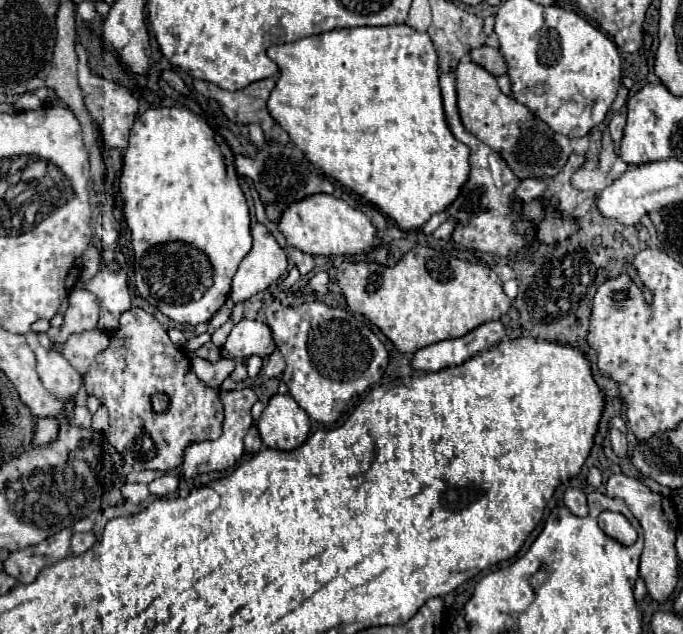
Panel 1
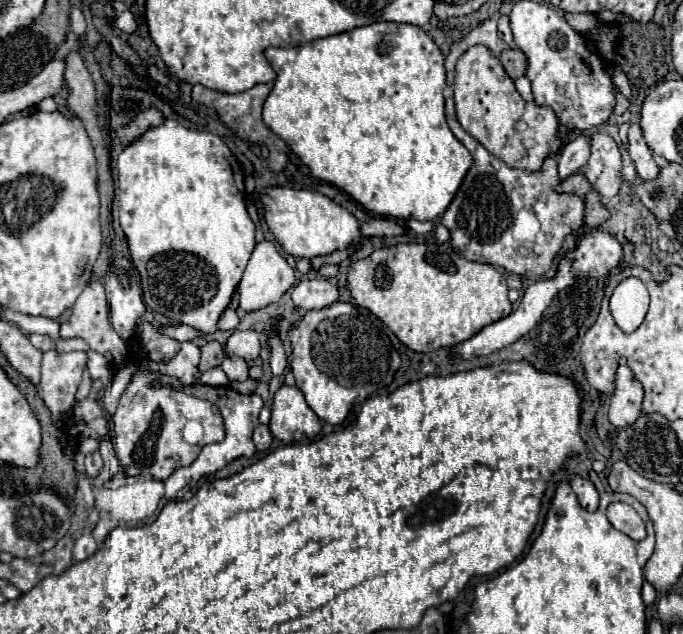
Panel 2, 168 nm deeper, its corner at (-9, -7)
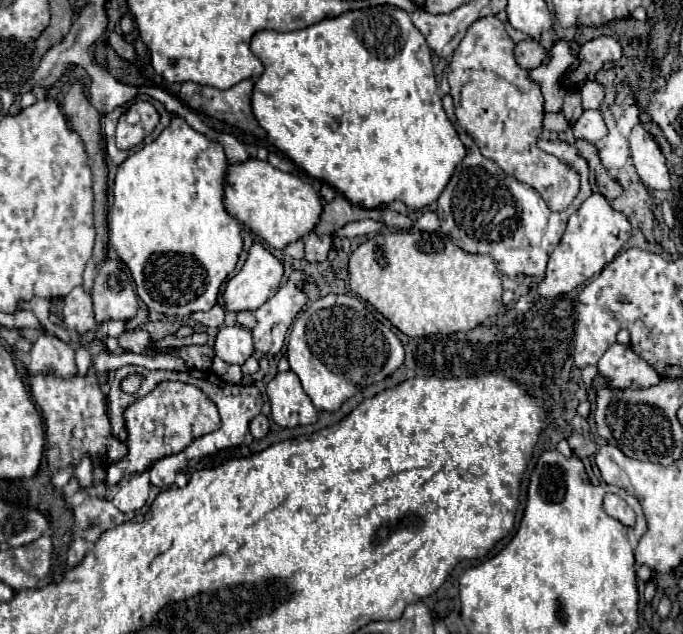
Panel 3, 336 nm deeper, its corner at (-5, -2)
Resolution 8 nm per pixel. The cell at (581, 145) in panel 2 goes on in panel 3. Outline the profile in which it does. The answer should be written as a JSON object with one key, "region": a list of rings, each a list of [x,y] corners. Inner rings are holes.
{"region":[[[584,111],[584,115],[574,123],[574,137],[586,139],[590,143],[598,143],[602,137],[608,135],[604,117],[600,111]]]}

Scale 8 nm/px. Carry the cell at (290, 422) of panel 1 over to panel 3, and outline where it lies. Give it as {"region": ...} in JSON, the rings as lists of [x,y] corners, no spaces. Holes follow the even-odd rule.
{"region":[[[294,371],[278,373],[266,385],[268,399],[272,403],[272,419],[282,427],[316,423],[318,413],[310,397],[304,393],[300,379]]]}

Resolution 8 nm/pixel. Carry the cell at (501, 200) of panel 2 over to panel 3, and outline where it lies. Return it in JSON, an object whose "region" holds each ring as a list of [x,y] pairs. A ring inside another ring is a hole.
{"region":[[[444,95],[442,103],[444,103],[444,111],[446,111],[448,119],[456,127],[458,137],[466,147],[466,157],[456,167],[450,183],[446,185],[446,189],[442,191],[442,195],[436,201],[436,213],[442,223],[442,233],[448,235],[454,245],[458,245],[460,249],[464,249],[468,253],[490,255],[494,259],[498,271],[502,271],[508,277],[530,275],[530,277],[544,279],[548,257],[560,243],[568,217],[592,195],[592,189],[588,183],[590,169],[588,169],[586,159],[578,155],[578,149],[574,145],[568,145],[562,141],[538,140],[537,145],[540,149],[570,163],[580,173],[578,197],[574,199],[574,203],[568,209],[554,213],[548,209],[548,205],[544,203],[544,199],[540,197],[540,193],[536,189],[506,175],[492,159],[482,157],[482,153],[478,151],[478,145],[466,135],[464,129],[460,129],[458,121],[454,117],[454,105],[452,105],[450,95]]]}

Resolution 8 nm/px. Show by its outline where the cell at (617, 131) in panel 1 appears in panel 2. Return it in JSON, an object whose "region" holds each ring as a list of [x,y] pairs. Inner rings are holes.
{"region":[[[634,122],[628,130],[628,154],[634,160],[638,176],[642,180],[654,180],[658,176],[658,166],[654,162],[650,148],[642,138],[642,130],[638,128],[638,122]]]}

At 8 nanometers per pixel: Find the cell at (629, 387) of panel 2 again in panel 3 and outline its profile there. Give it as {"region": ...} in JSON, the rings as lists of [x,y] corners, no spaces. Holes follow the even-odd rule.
{"region":[[[614,343],[598,361],[600,375],[614,387],[652,387],[662,381],[662,375],[654,371],[642,357],[638,357],[630,345]]]}

